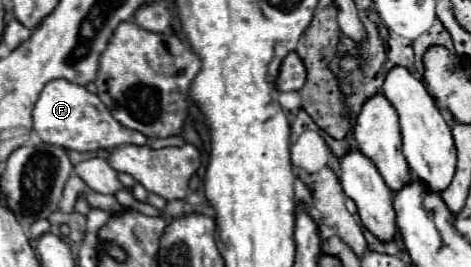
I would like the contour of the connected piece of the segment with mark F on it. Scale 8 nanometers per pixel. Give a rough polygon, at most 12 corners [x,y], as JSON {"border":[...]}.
{"border":[[51,80],[33,106],[43,142],[77,152],[147,144],[97,94]]}

